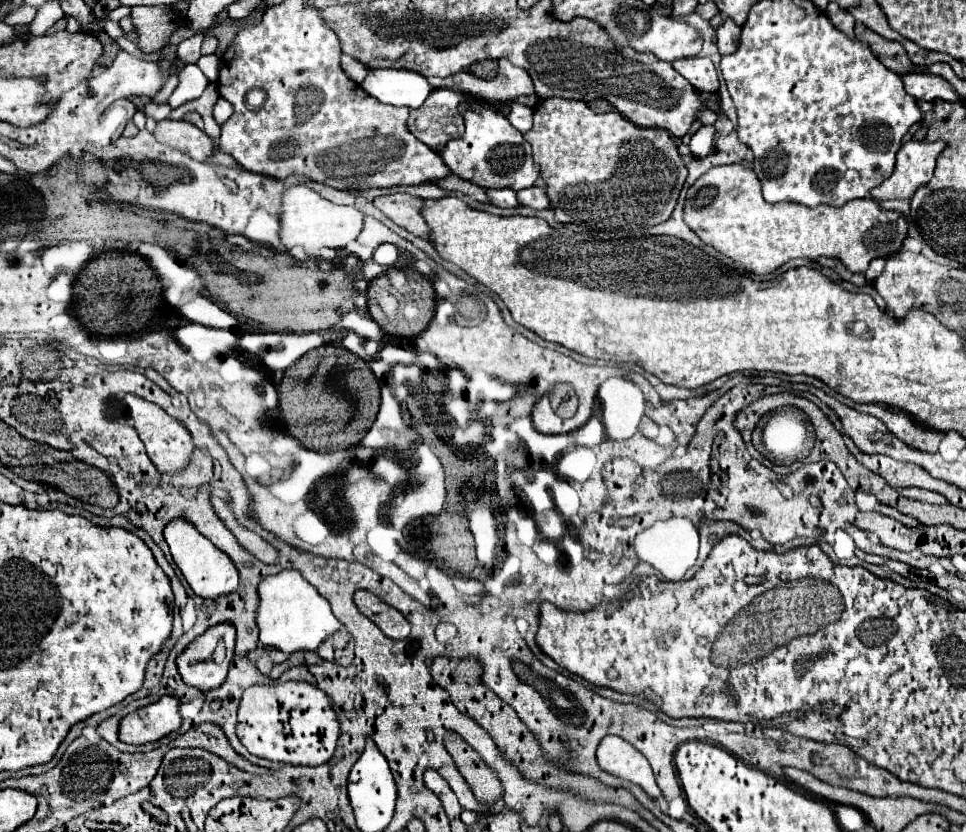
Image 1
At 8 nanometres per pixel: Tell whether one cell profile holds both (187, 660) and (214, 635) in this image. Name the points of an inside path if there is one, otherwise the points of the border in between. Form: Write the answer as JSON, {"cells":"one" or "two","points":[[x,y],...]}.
{"cells":"one","points":[[198,651]]}

